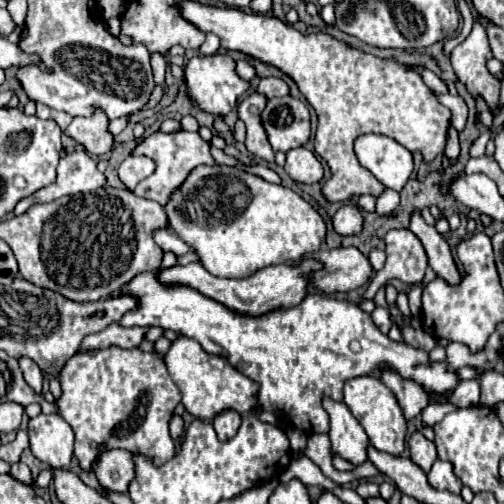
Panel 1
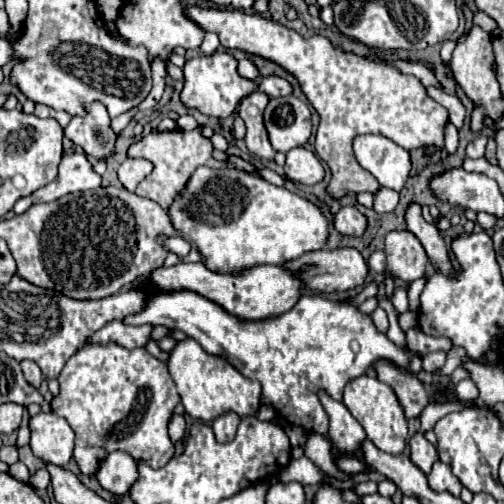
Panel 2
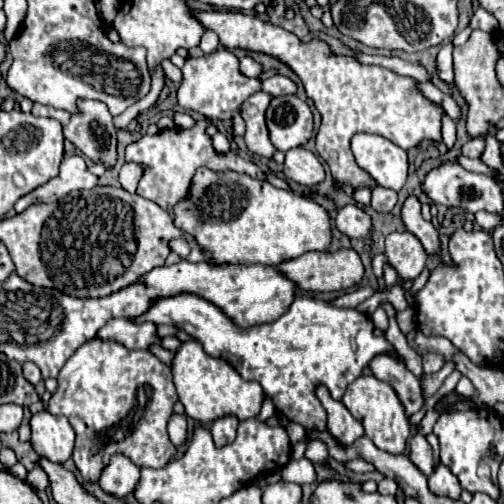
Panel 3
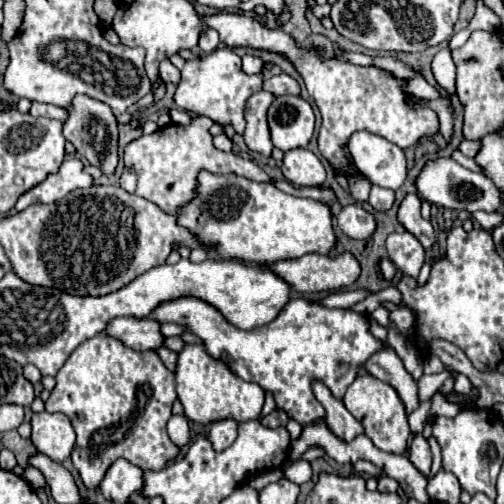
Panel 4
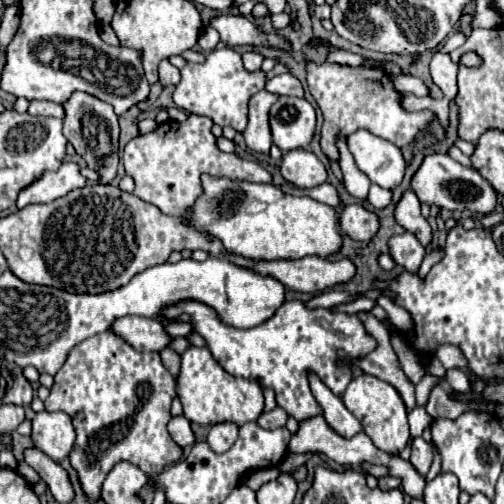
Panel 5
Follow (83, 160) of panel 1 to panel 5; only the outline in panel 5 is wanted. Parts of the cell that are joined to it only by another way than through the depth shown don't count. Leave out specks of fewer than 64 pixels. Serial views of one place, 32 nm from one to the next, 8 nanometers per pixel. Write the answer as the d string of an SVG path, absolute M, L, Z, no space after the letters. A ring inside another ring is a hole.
M64 162L60 166L60 170L44 172L30 186L22 188L18 194L16 206L24 208L24 206L36 204L36 202L52 202L56 198L66 196L74 188L82 188L84 184L86 184L86 178L80 176L78 166L74 162Z

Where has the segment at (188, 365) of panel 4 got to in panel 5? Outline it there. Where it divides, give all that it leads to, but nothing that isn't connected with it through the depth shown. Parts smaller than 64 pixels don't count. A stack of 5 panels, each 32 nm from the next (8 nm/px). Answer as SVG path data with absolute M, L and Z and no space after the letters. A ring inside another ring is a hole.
M196 346L188 348L182 354L178 396L184 406L184 416L196 424L212 426L220 422L234 422L236 426L244 426L248 422L256 422L264 410L264 396L258 382L224 372L224 368L216 364L208 348L196 348Z

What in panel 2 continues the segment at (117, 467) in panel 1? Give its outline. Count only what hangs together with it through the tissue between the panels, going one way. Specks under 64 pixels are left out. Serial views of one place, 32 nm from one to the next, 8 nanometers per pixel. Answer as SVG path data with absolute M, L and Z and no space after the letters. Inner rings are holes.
M112 452L108 454L108 460L100 464L96 478L104 490L124 496L138 480L138 466L126 452Z

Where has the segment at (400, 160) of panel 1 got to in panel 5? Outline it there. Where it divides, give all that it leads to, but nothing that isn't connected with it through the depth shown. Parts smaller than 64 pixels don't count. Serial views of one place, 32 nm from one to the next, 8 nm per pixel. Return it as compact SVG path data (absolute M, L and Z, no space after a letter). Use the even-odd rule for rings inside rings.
M368 130L352 132L348 136L348 150L356 160L356 166L370 178L370 182L382 188L396 188L402 182L402 176L406 176L408 166L400 154L400 148L370 134Z

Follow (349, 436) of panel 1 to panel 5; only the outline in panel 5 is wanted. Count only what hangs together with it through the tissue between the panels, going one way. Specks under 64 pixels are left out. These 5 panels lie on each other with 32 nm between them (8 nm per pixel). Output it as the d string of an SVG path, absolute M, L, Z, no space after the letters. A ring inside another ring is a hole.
M308 372L308 382L310 382L310 390L312 390L316 402L320 404L320 408L324 412L324 418L326 418L328 426L334 432L338 432L344 438L352 438L354 434L358 434L362 430L362 424L344 406L342 398L336 396L314 372Z

